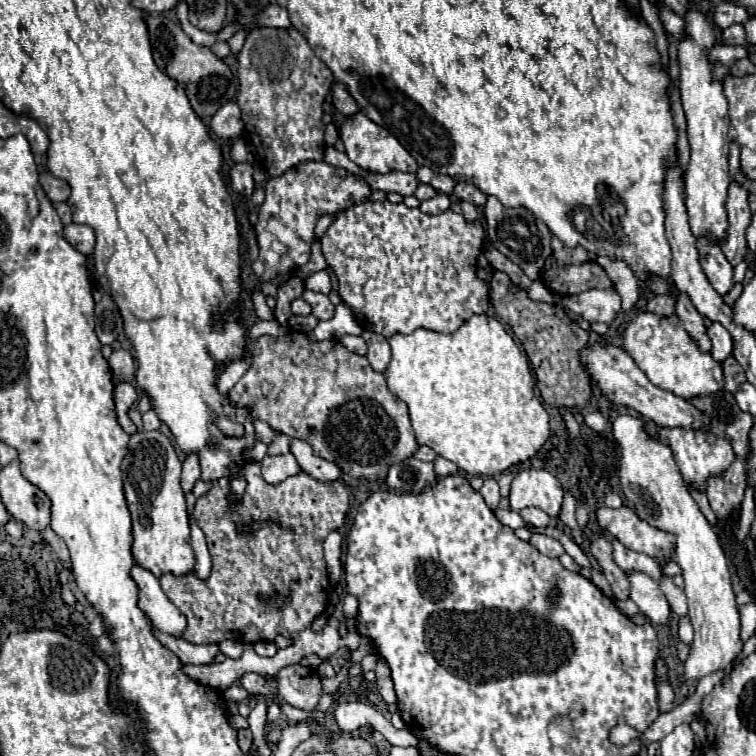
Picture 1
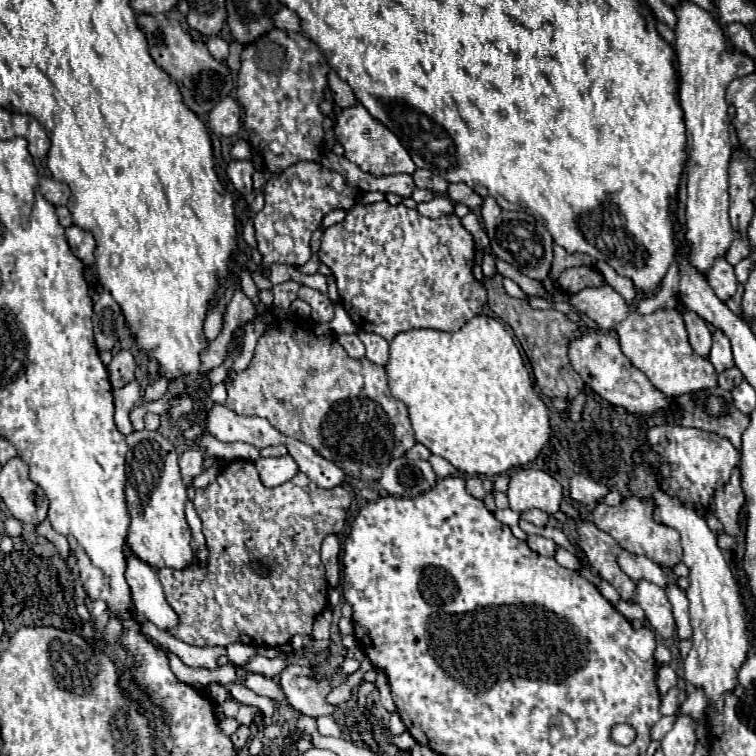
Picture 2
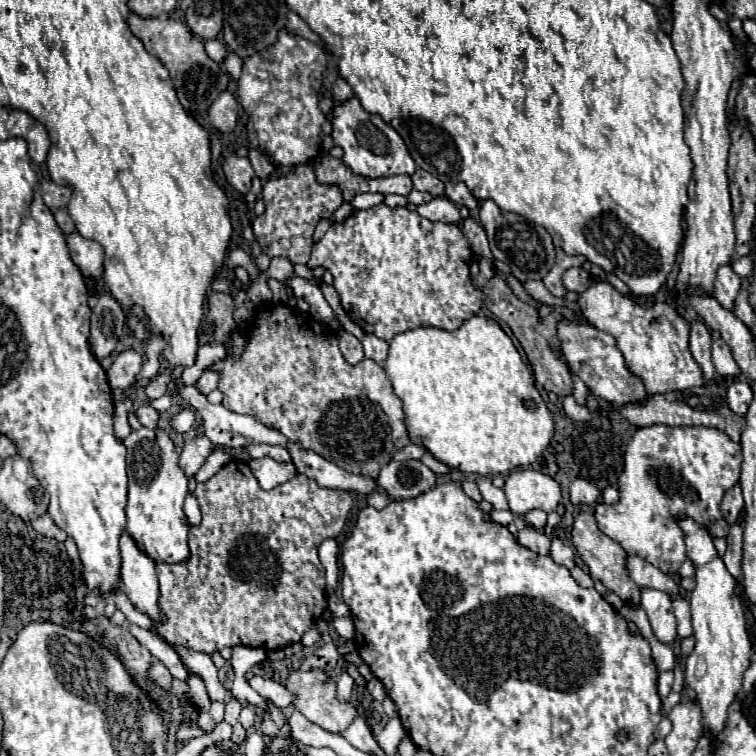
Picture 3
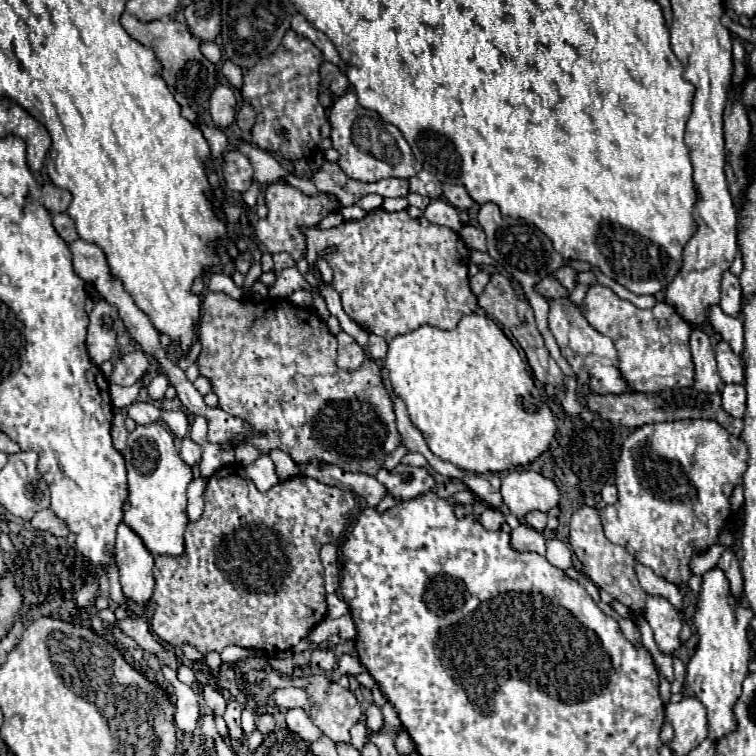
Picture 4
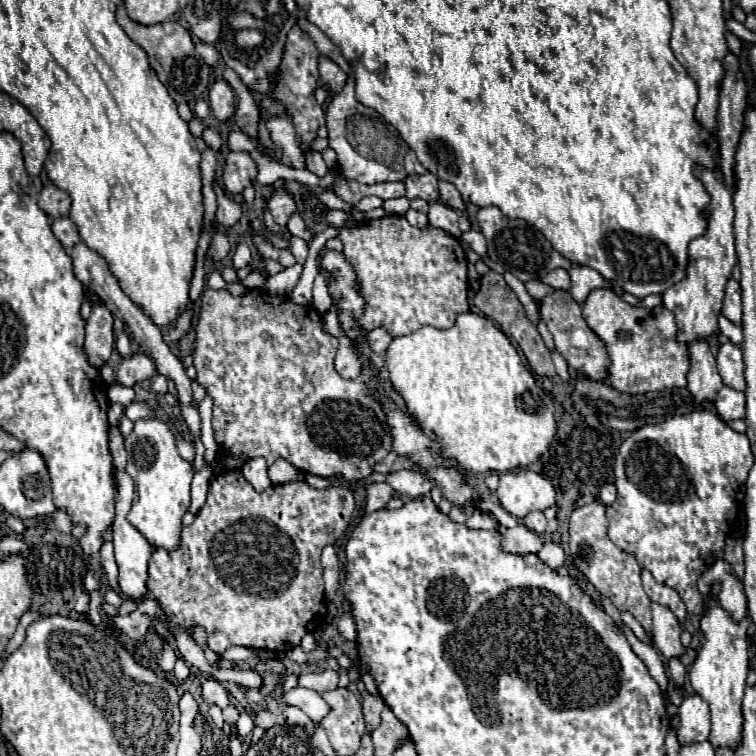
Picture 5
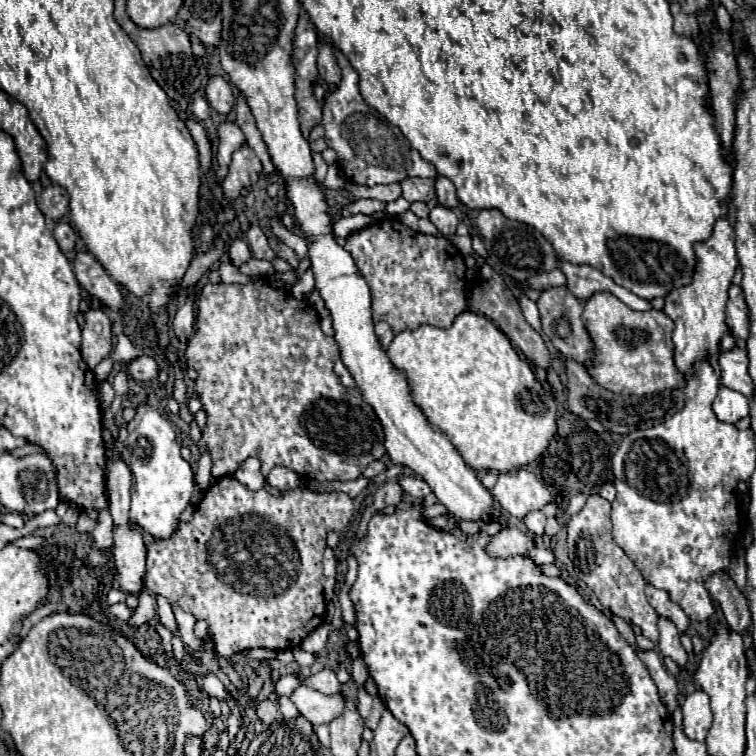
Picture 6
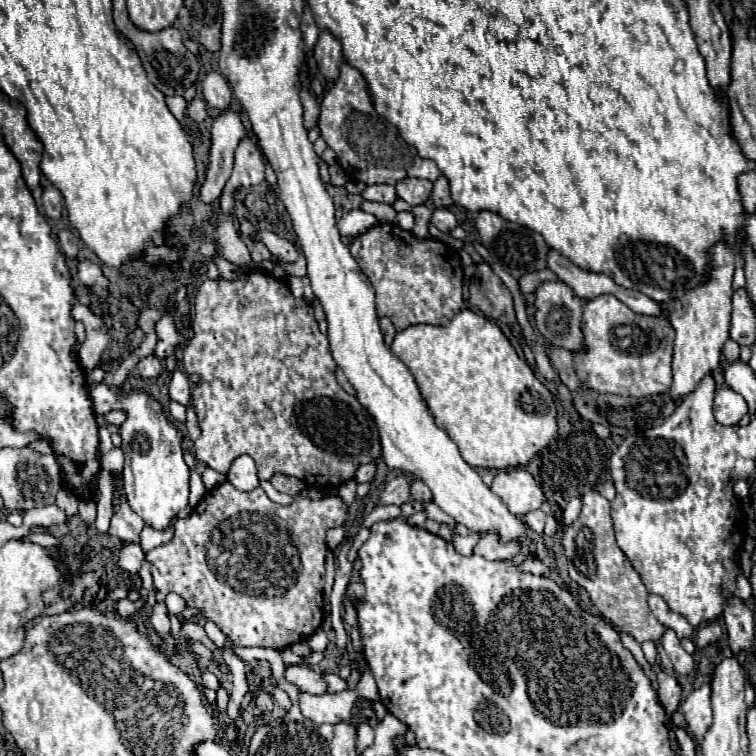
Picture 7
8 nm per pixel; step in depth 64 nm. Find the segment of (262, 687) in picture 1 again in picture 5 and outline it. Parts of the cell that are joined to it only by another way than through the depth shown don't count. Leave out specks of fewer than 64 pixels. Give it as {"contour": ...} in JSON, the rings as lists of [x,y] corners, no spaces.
{"contour":[[[300,686],[284,692],[282,702],[304,710],[314,722],[318,722],[330,710],[330,706],[322,700],[322,696],[316,690],[308,690],[308,688],[300,688]]]}

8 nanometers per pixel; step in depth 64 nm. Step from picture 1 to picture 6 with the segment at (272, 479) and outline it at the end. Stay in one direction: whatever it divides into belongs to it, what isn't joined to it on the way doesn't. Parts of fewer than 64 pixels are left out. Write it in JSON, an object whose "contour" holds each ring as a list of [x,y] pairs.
{"contour":[[[250,458],[246,460],[236,472],[234,472],[236,480],[242,480],[242,484],[246,484],[250,490],[260,490],[266,486],[266,478],[260,472],[260,460],[258,458]]]}

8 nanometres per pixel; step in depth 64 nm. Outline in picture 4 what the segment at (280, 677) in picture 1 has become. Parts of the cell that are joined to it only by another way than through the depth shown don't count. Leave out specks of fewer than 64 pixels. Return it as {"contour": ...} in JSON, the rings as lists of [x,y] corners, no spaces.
{"contour":[[[308,674],[306,676],[308,686],[304,688],[306,694],[312,700],[312,708],[306,710],[306,714],[310,716],[310,720],[334,742],[350,742],[350,728],[362,720],[362,710],[360,704],[356,700],[356,696],[350,690],[340,688],[336,682],[332,682],[328,676],[324,674]]]}

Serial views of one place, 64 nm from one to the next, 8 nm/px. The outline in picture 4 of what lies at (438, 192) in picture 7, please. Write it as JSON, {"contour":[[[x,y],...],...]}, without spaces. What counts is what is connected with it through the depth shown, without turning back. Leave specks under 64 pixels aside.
{"contour":[[[444,184],[442,190],[444,190],[444,198],[446,198],[450,204],[454,204],[454,208],[458,208],[458,210],[468,210],[468,208],[474,204],[474,200],[468,196],[468,192],[466,192],[464,186]]]}

